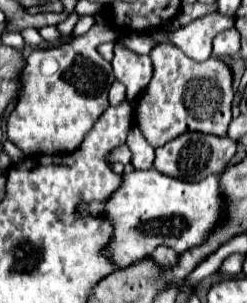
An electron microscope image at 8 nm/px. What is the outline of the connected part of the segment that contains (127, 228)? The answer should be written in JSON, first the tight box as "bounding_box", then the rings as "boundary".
{"bounding_box":[86,168,226,266],"boundary":[[[156,168],[124,174],[124,186],[108,202],[92,202],[86,212],[106,212],[114,222],[112,258],[118,266],[128,266],[150,256],[158,246],[174,248],[176,254],[204,244],[212,230],[226,222],[226,198],[220,190],[220,174],[210,174],[202,182],[182,182],[160,174]]]}

